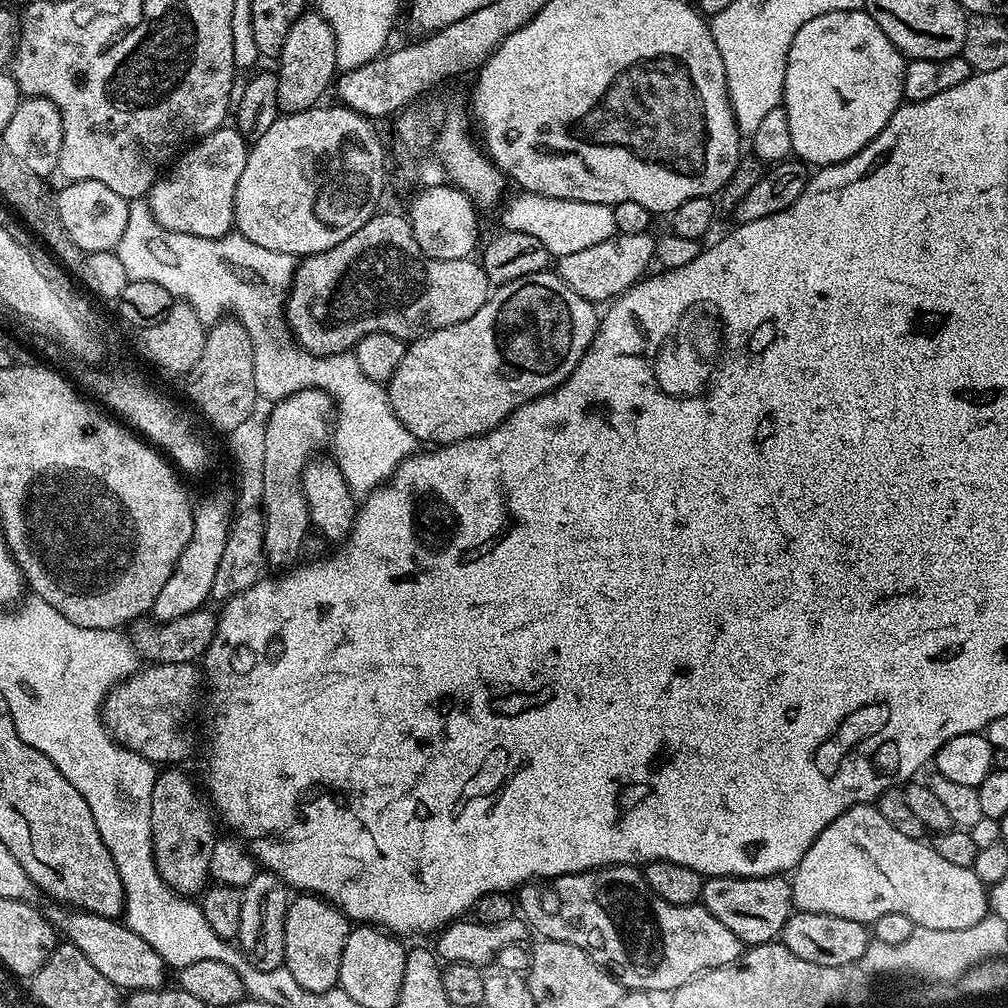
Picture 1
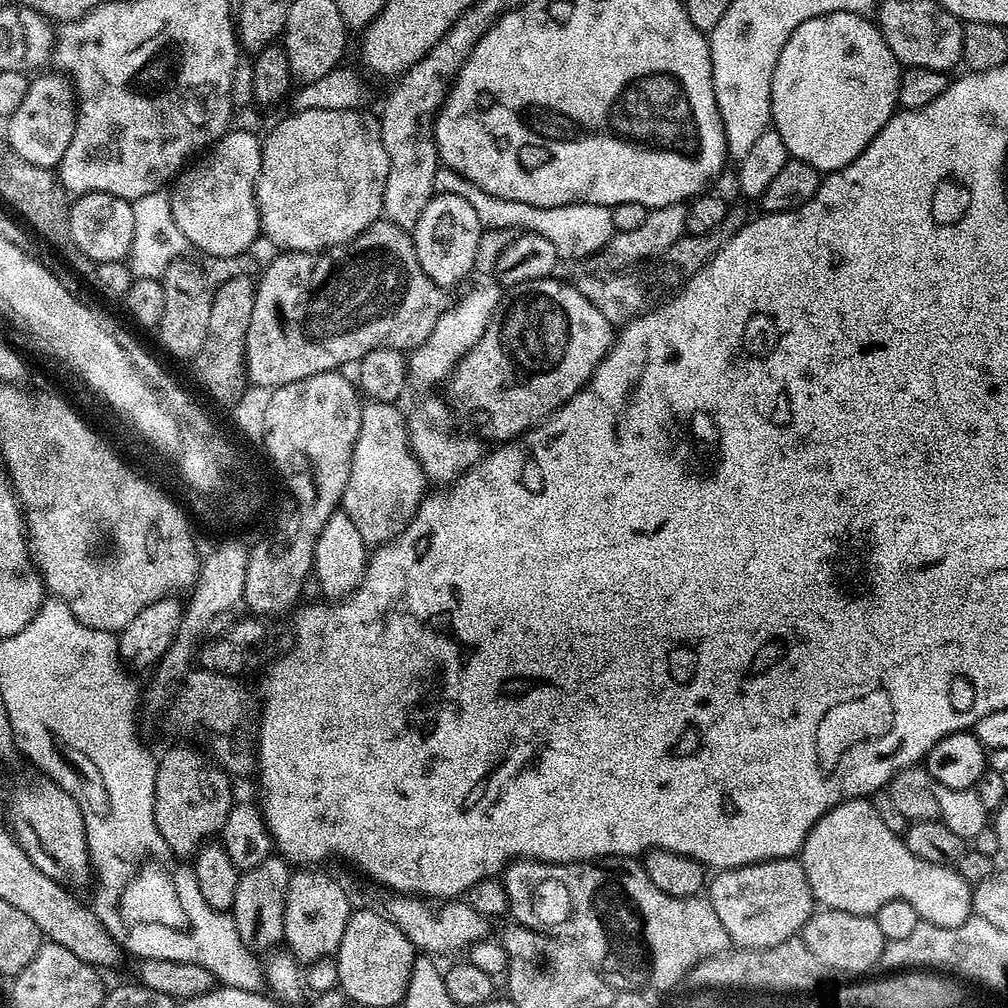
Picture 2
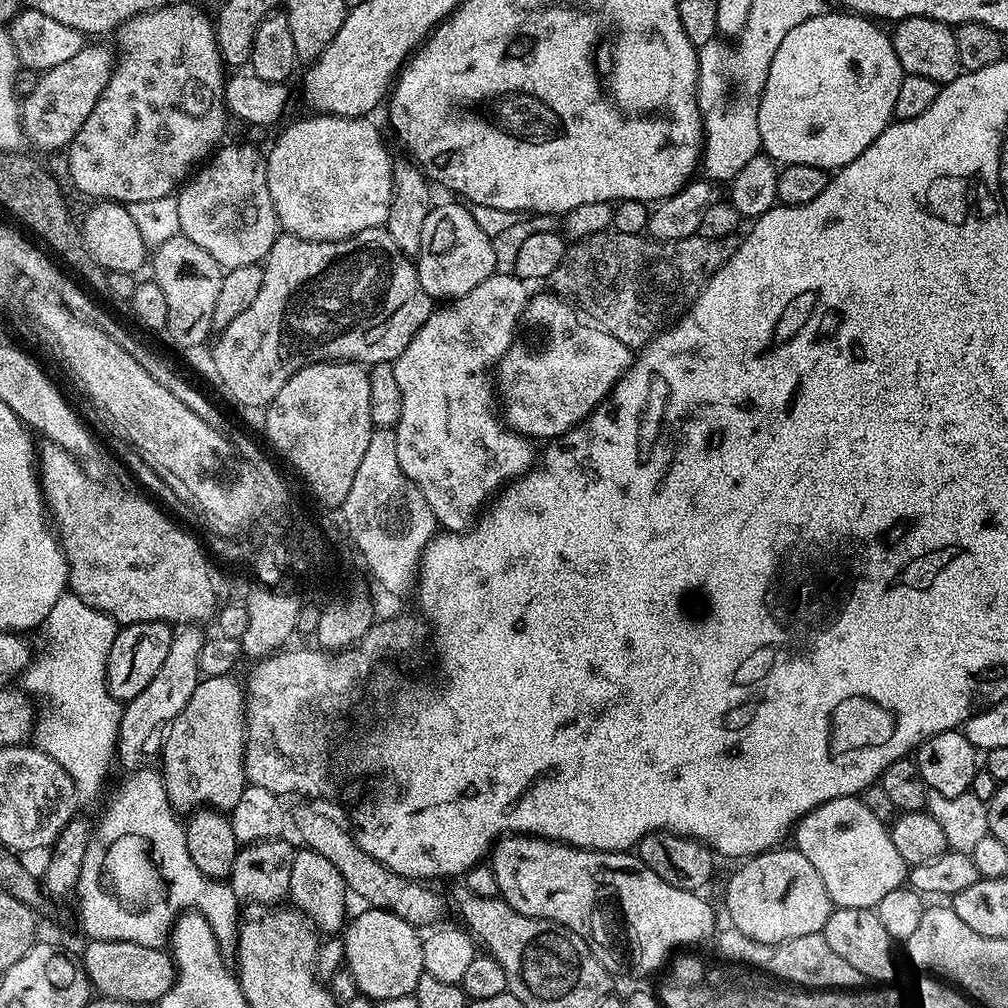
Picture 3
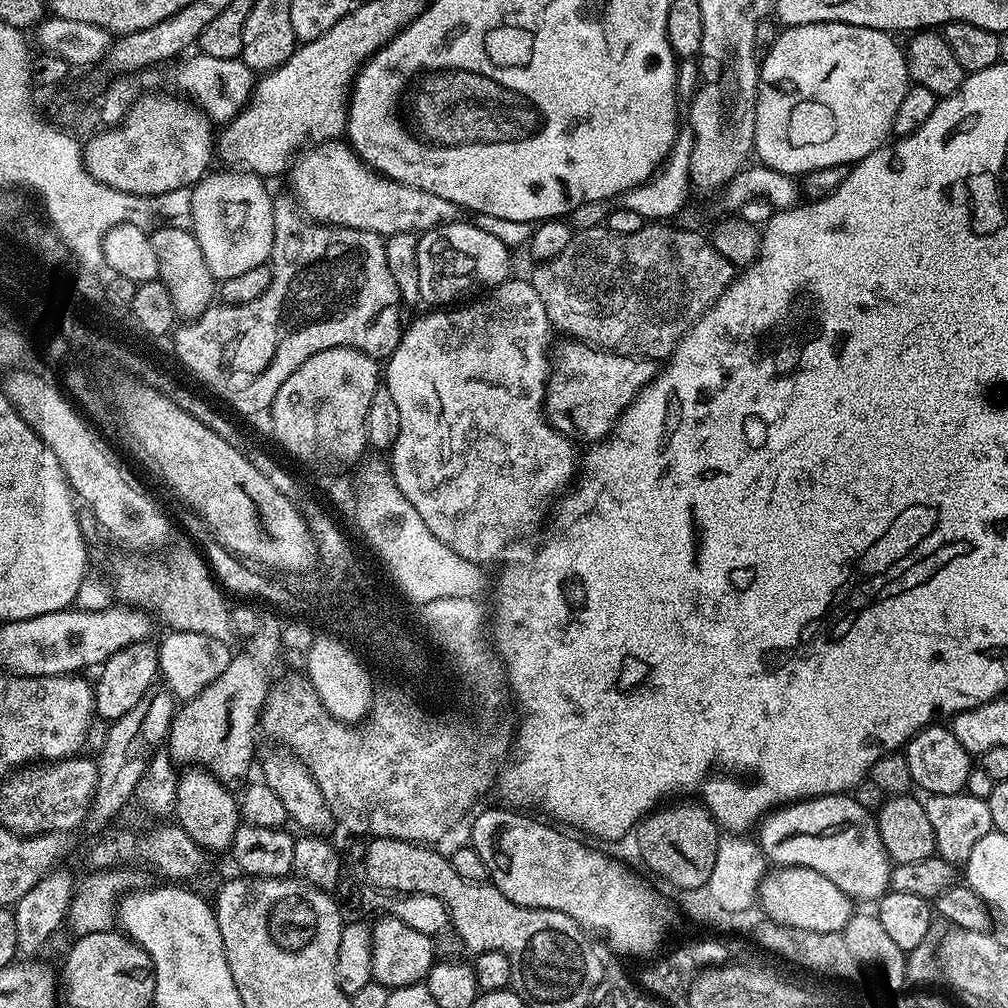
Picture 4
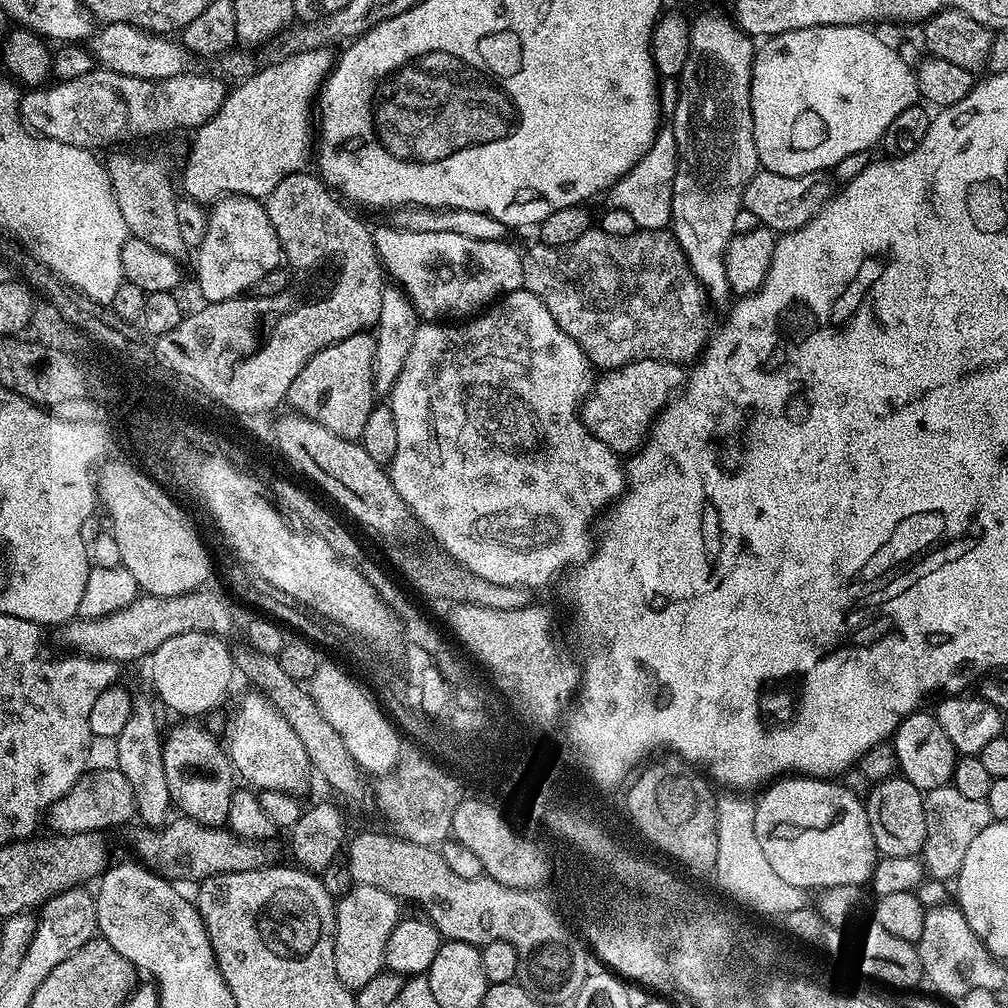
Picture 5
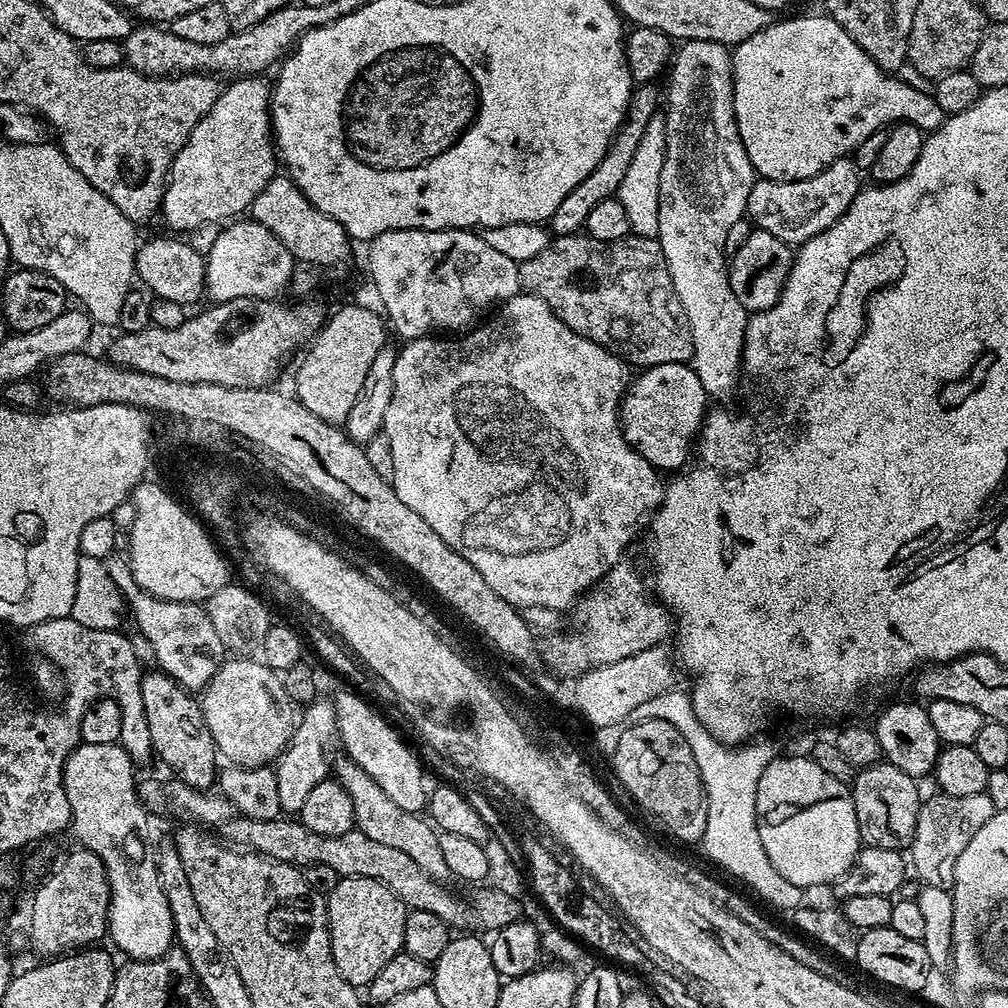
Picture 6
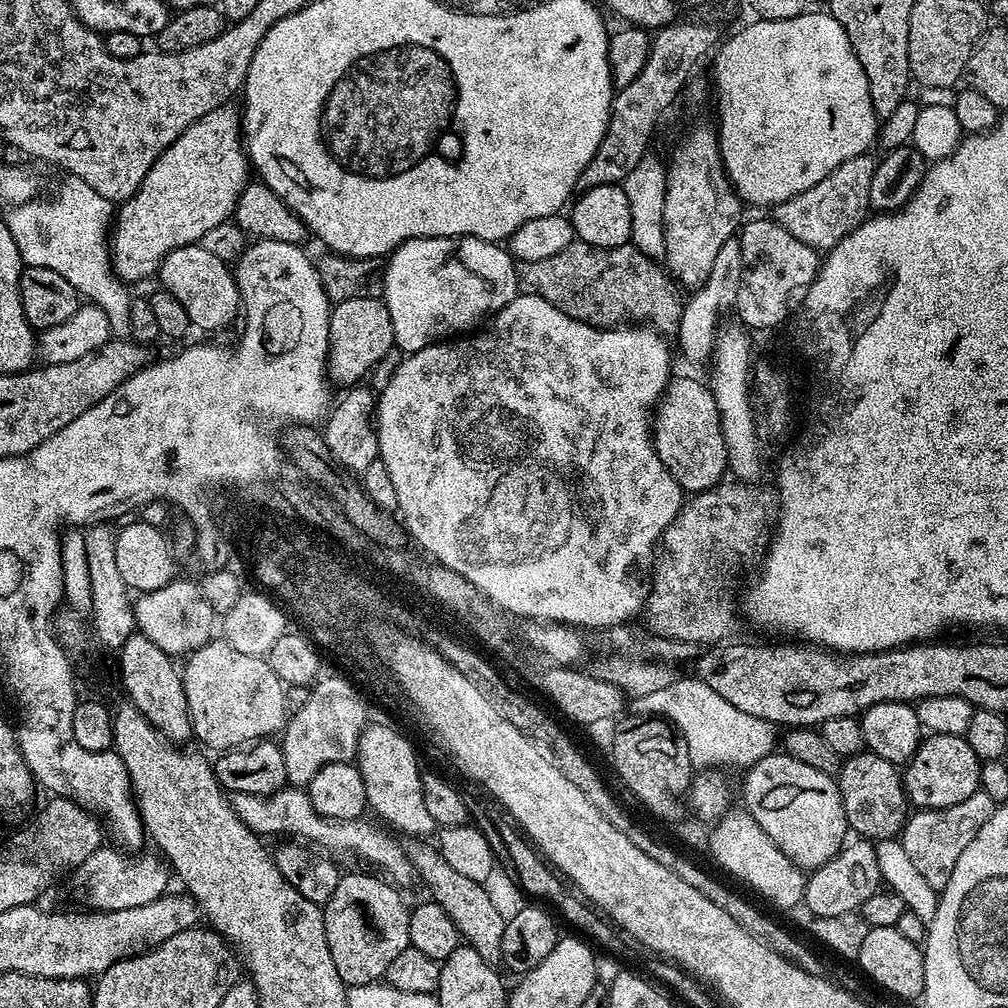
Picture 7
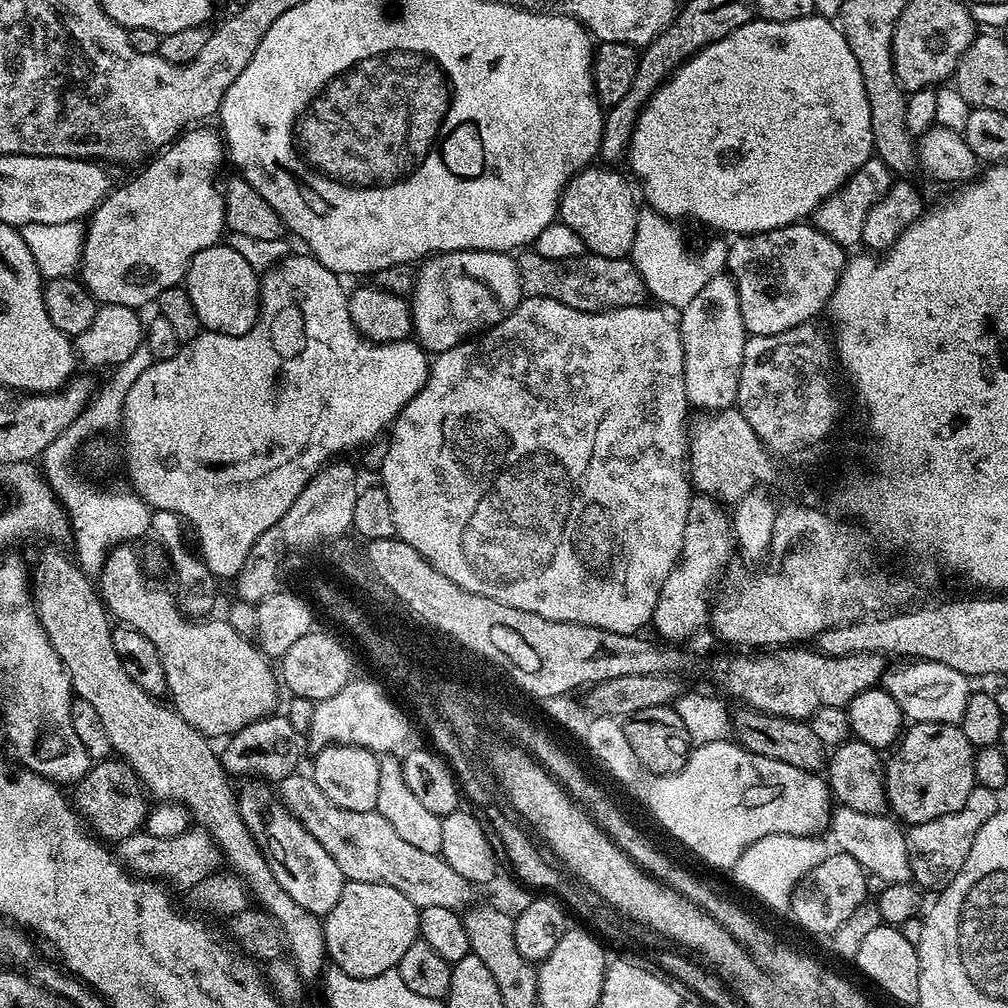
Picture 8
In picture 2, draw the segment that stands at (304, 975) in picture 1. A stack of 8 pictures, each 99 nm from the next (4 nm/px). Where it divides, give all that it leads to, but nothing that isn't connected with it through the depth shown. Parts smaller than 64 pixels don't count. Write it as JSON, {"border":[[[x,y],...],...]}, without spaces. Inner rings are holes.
{"border":[[[300,866],[289,875],[284,899],[284,939],[287,951],[301,965],[335,957],[346,930],[346,922],[354,910],[348,892],[328,872],[316,866]]]}

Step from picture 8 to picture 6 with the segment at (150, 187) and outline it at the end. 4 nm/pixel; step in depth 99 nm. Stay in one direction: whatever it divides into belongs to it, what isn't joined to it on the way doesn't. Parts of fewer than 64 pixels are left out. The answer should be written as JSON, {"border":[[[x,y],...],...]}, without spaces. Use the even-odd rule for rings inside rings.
{"border":[[[263,75],[242,76],[231,81],[232,84],[223,89],[218,98],[218,102],[214,102],[214,106],[210,106],[210,110],[200,119],[198,126],[194,126],[194,130],[190,130],[190,138],[186,138],[186,142],[182,146],[182,150],[178,150],[178,154],[174,158],[172,168],[168,172],[168,183],[164,186],[164,200],[160,204],[160,212],[164,220],[173,228],[171,231],[176,234],[188,234],[192,229],[197,228],[199,224],[207,224],[209,222],[228,222],[233,218],[239,217],[241,214],[247,213],[251,209],[254,198],[258,198],[258,194],[262,194],[262,186],[266,186],[266,182],[270,182],[272,177],[278,172],[278,153],[274,147],[274,137],[272,134],[272,113],[270,105],[272,102],[272,89],[269,81],[264,81]]]}

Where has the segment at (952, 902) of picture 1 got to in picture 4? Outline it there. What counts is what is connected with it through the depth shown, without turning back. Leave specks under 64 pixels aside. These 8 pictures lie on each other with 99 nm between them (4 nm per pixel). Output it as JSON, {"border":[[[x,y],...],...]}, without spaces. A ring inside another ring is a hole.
{"border":[[[848,794],[835,796],[814,796],[810,800],[798,800],[794,804],[785,804],[761,819],[758,825],[758,843],[761,852],[773,865],[806,866],[810,870],[818,870],[825,878],[830,878],[838,890],[852,897],[853,901],[869,900],[875,902],[889,891],[888,879],[892,873],[892,864],[886,850],[882,846],[882,838],[876,829],[873,813],[867,812]]]}

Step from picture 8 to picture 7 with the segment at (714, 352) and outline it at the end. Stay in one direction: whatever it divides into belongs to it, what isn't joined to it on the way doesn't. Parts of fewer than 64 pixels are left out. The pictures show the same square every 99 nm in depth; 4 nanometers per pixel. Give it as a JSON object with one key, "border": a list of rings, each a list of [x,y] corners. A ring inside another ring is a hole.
{"border":[[[733,238],[722,242],[722,247],[718,249],[718,254],[714,257],[714,266],[710,269],[710,278],[706,280],[704,285],[695,289],[691,293],[692,296],[687,297],[684,304],[684,313],[680,319],[680,330],[678,333],[678,339],[680,339],[680,348],[684,351],[684,356],[688,360],[693,360],[694,363],[700,364],[709,359],[712,355],[712,347],[716,345],[716,338],[718,335],[718,329],[721,327],[722,319],[720,315],[723,314],[727,308],[731,309],[736,302],[736,295],[740,289],[740,283],[742,282],[742,246],[739,239]]]}

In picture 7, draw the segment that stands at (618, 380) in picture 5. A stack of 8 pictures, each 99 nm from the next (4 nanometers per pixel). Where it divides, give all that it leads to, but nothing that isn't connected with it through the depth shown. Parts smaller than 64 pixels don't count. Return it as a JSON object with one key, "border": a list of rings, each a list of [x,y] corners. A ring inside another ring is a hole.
{"border":[[[679,376],[669,380],[668,388],[656,405],[652,441],[658,458],[662,458],[662,466],[670,470],[674,482],[678,482],[685,493],[695,494],[725,479],[729,471],[728,450],[711,387],[692,376]]]}

